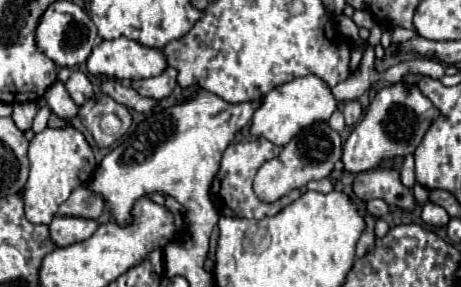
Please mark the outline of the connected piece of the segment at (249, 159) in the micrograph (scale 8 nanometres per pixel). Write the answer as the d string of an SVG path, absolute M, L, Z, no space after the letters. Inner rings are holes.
M254 139L248 143L232 143L226 147L226 151L222 153L222 161L220 161L220 171L214 179L214 187L212 187L212 201L218 207L220 215L230 215L230 217L246 217L246 219L262 219L268 215L276 215L282 207L286 207L286 203L292 203L294 199L298 199L301 193L298 189L294 189L284 195L278 201L266 203L260 201L252 189L252 181L260 169L262 163L274 159L274 155L278 155L280 149L266 141L266 139Z

